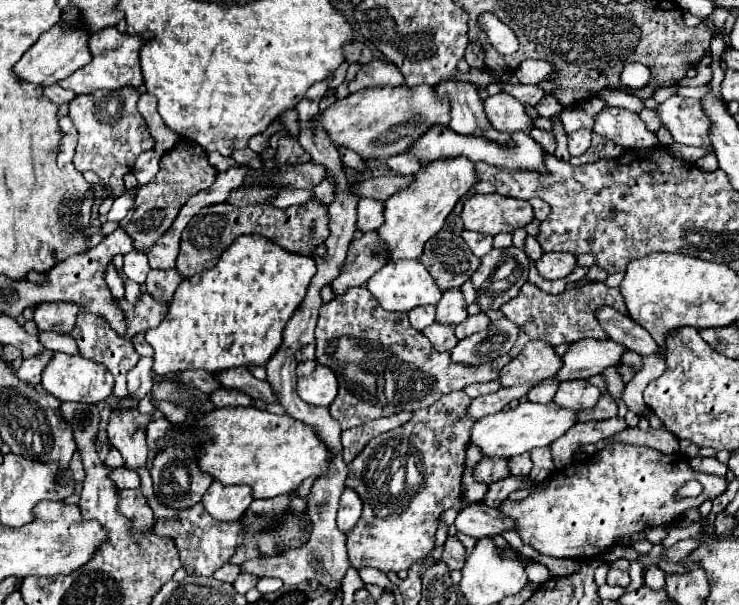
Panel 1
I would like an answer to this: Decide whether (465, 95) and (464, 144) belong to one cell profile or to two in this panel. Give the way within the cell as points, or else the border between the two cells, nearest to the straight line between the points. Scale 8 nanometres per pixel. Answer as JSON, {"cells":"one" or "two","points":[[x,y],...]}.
{"cells":"two","points":[[448,126],[450,129],[453,129],[456,133],[484,136],[488,139],[491,139],[492,141],[501,141],[502,143],[511,143],[509,134]]}

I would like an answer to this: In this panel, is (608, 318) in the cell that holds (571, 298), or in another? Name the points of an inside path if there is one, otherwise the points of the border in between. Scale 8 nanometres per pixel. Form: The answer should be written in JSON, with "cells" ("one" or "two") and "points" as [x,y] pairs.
{"cells":"two","points":[[607,338],[605,330],[597,322],[597,310],[606,304],[624,315],[628,314]]}

